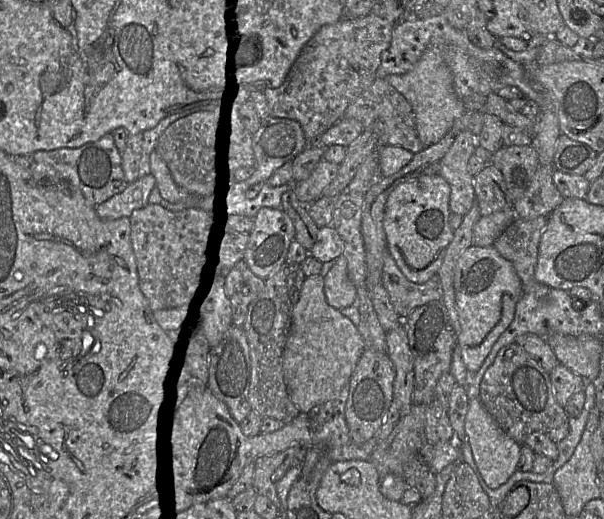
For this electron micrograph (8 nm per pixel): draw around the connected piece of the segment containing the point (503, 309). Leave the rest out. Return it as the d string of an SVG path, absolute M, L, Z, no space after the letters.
M493 245L469 246L457 260L454 271L455 303L460 332L456 346L469 374L475 373L498 337L512 322L523 285L512 264Z

